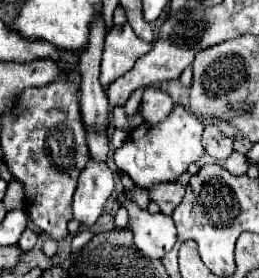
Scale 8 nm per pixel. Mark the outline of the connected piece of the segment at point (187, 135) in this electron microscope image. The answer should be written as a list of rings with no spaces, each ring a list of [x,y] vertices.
[[[175,105],[169,117],[159,123],[143,123],[135,127],[127,141],[115,151],[113,159],[115,165],[133,179],[133,183],[139,189],[149,189],[151,185],[157,183],[173,183],[187,171],[187,167],[195,161],[199,161],[205,155],[203,143],[201,143],[201,133],[203,133],[203,123],[199,117],[191,115],[183,105]]]

